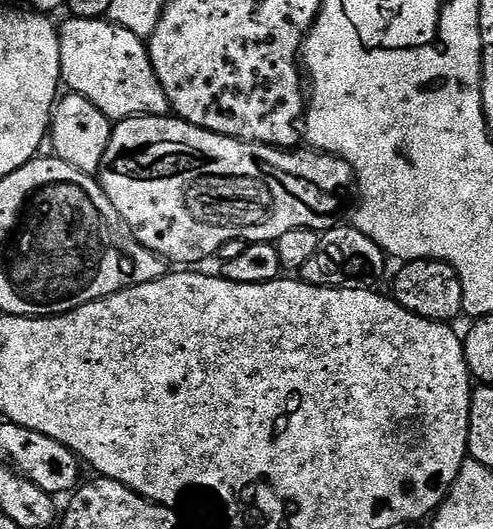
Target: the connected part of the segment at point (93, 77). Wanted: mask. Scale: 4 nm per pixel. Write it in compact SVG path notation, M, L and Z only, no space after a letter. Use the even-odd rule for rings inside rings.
M73 17L67 18L66 24L61 24L58 40L60 41L60 65L62 66L62 83L65 84L73 94L83 95L84 97L88 97L88 101L92 101L94 105L102 113L104 113L107 117L112 121L121 121L123 119L131 119L134 115L170 115L172 108L170 106L170 102L168 101L168 97L164 93L164 89L160 85L160 81L156 77L156 73L154 72L154 67L150 63L150 53L147 47L147 44L144 42L143 36L137 35L136 33L132 33L128 29L124 29L120 25L116 25L115 23L111 23L109 18L104 19L76 19Z

